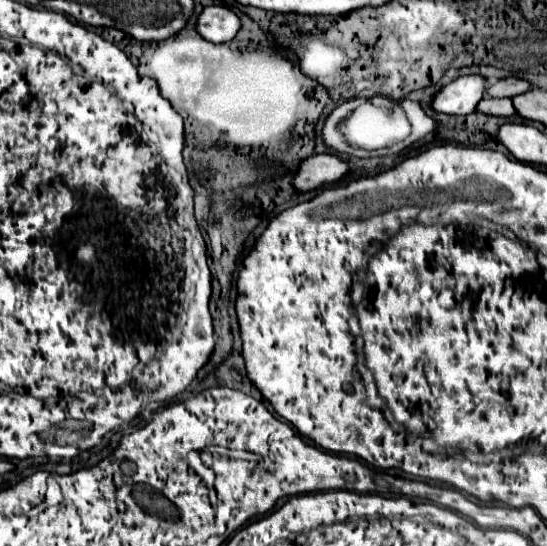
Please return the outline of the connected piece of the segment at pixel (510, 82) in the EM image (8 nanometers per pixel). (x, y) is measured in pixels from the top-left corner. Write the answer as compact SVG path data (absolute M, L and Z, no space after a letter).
M502 78L494 84L490 84L486 88L486 96L494 96L494 98L512 98L518 94L524 94L530 88L530 82L520 80L520 78Z

